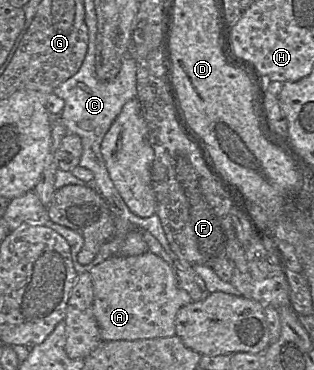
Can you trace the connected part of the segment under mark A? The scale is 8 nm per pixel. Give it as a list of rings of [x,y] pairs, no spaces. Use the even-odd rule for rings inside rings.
[[[151,252],[138,256],[112,256],[89,273],[94,294],[93,314],[102,341],[172,337],[178,311],[191,302],[189,294],[177,286],[169,264]]]

